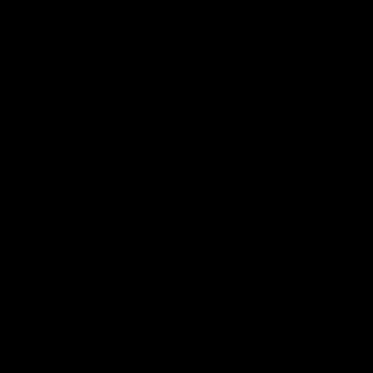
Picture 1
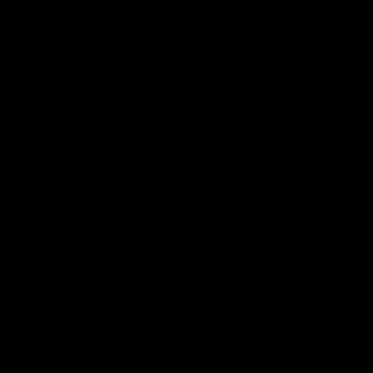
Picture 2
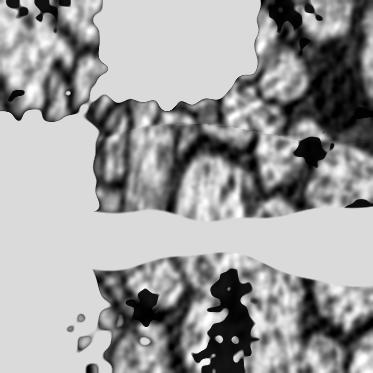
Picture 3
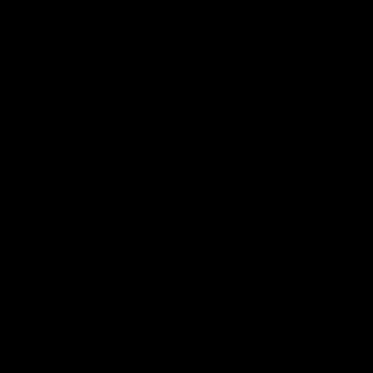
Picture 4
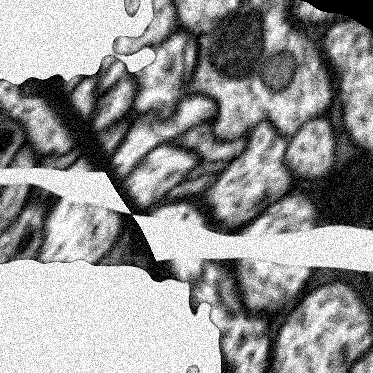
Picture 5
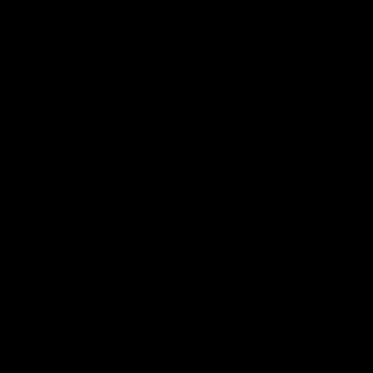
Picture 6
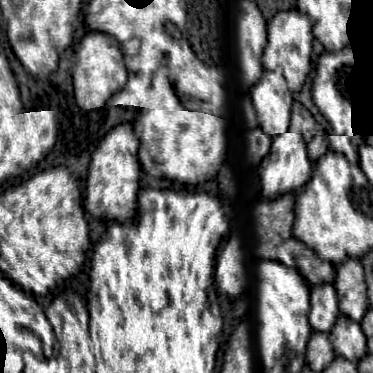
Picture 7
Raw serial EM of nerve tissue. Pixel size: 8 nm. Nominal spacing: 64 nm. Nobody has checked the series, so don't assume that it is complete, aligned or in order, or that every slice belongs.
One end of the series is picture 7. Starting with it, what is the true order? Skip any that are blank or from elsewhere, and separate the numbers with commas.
7, 5, 3

